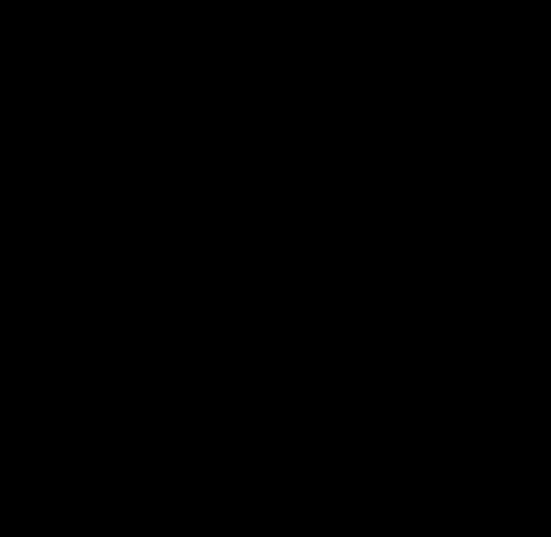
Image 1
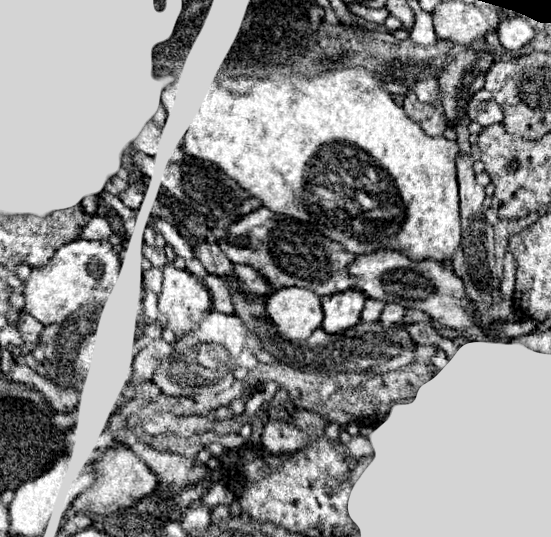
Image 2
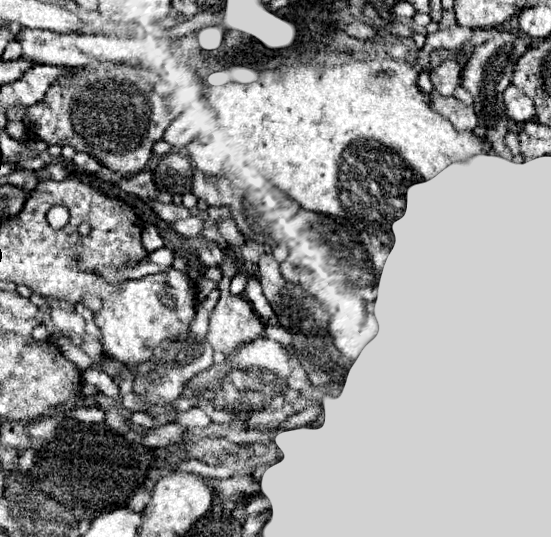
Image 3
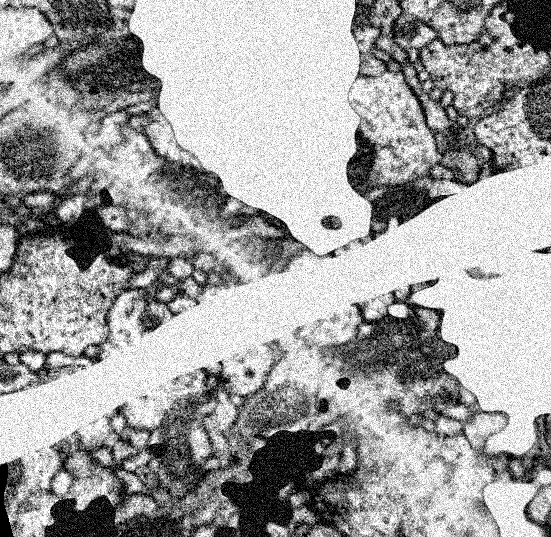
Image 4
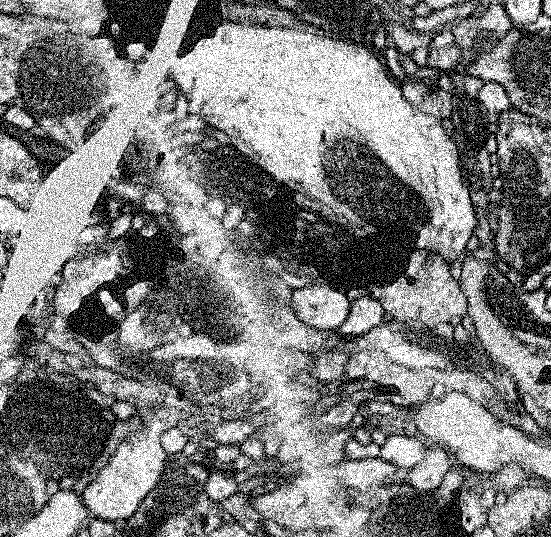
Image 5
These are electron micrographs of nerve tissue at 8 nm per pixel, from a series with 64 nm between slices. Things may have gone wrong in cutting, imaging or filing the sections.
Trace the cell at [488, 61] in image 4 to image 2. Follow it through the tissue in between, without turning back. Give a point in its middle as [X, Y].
[536, 174]

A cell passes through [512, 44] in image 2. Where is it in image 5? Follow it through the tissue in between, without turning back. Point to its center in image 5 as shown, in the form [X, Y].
[524, 6]

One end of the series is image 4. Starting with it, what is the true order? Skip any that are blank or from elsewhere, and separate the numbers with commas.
4, 2, 3, 5

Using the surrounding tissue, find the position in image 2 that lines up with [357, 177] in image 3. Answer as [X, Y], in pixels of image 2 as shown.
[330, 181]

